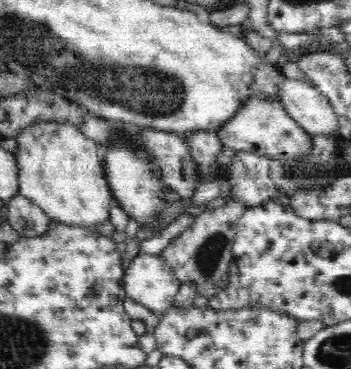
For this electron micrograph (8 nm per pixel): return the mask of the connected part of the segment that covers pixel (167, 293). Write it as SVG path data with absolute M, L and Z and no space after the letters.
M138 253L122 280L127 298L159 315L166 313L182 283L159 255Z

